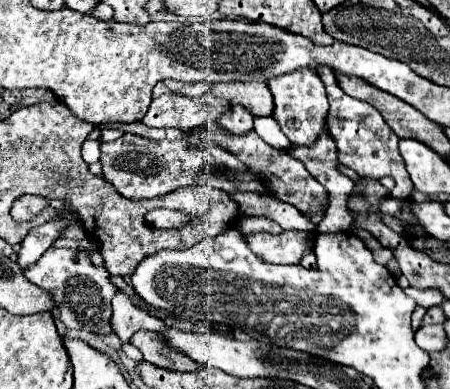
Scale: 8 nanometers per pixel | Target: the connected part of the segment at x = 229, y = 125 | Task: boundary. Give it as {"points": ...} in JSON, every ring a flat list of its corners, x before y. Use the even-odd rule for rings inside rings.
{"points":[[230,102,230,110,226,112,226,118,220,126,226,128,230,134,244,136,252,130,252,114,242,104]]}

